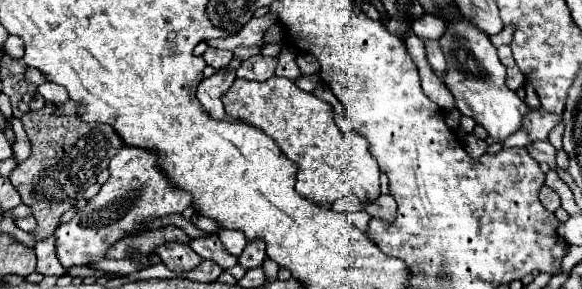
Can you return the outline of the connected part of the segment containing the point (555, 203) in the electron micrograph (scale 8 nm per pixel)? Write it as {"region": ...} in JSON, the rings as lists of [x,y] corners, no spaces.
{"region":[[[542,187],[542,191],[540,191],[540,201],[542,201],[544,207],[548,207],[548,209],[552,209],[552,211],[556,211],[556,209],[560,207],[560,197],[558,197],[558,193],[556,193],[554,189],[550,189],[550,187]]]}

